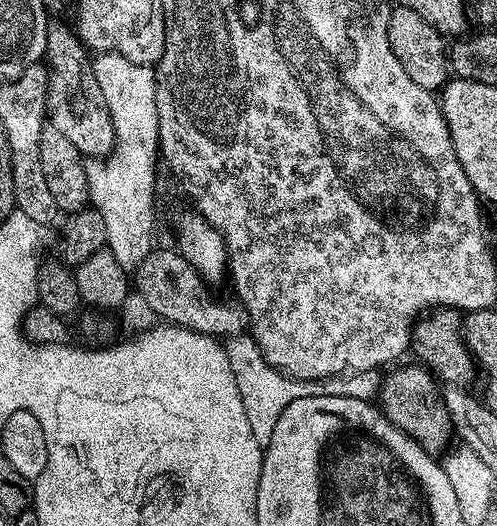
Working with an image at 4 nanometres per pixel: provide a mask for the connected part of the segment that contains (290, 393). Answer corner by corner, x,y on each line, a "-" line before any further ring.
249,335
225,338
224,348
232,375
236,375
236,388
240,391
240,403
244,403
244,415
248,415
248,424
252,426
252,435
256,435
256,439
263,443
272,439
272,427
276,427
280,411
284,411
288,403
296,403
296,399
332,395
373,402
380,393
380,377
373,369
363,373
343,373
340,377
325,377
322,381
297,381
295,377
272,368

